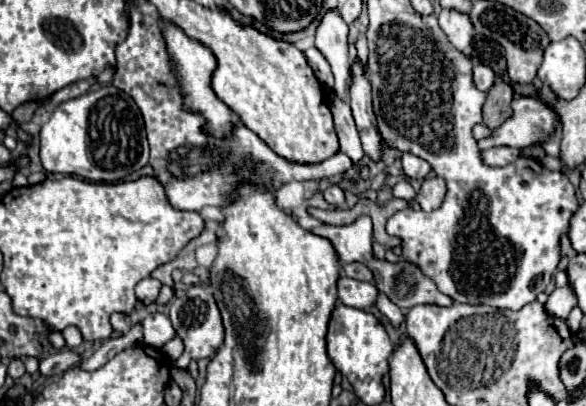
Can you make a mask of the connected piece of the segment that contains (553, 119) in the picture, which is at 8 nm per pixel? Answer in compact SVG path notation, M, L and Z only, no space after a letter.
M519 96L511 104L513 114L505 120L493 134L479 142L481 150L493 146L511 146L511 148L529 148L535 144L545 144L559 124L559 116L543 102Z

